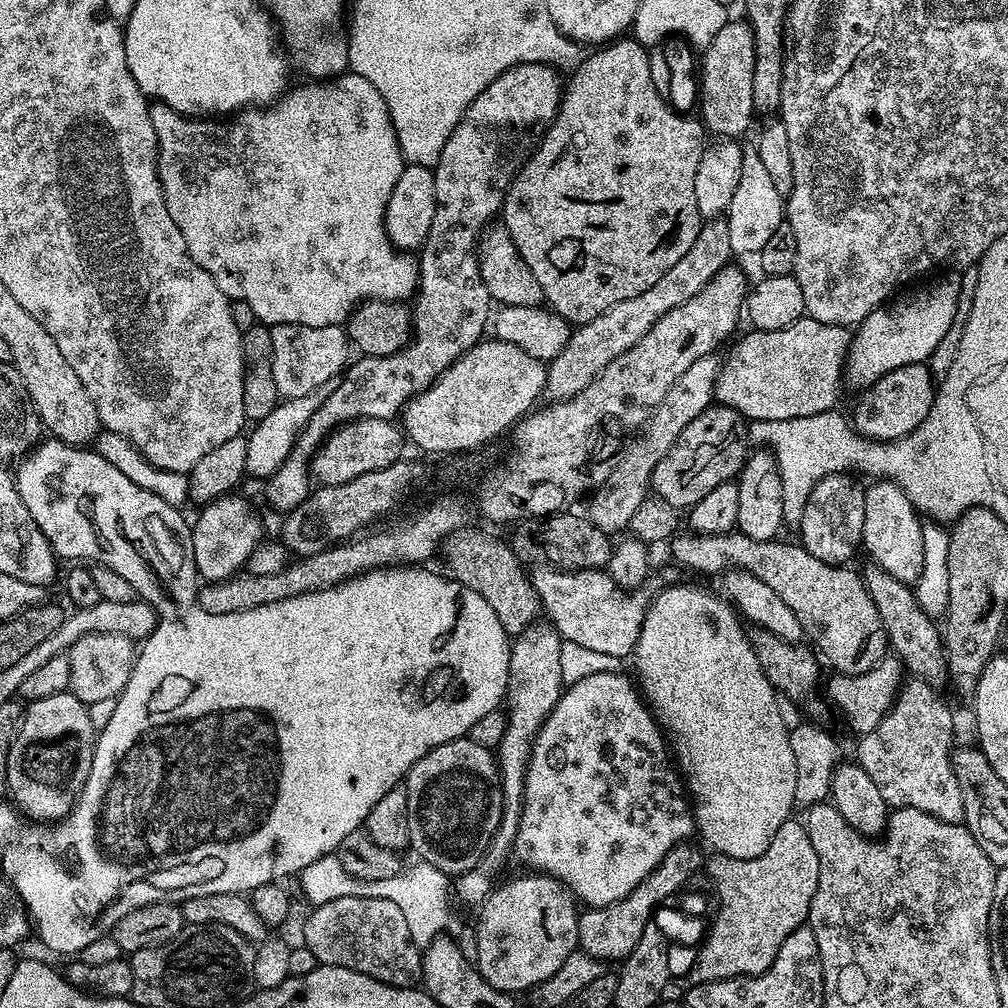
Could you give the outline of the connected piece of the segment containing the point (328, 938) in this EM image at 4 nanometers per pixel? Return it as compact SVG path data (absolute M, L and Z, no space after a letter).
M351 896L317 904L311 911L302 944L314 954L317 965L342 966L345 972L366 974L395 988L414 988L421 983L422 952L410 938L406 917L394 902L377 896Z

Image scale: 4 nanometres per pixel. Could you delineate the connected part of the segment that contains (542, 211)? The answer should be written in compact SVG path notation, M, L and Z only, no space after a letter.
M617 38L595 50L589 51L584 60L578 65L576 71L567 77L566 87L560 97L560 108L556 118L547 125L544 141L540 149L524 164L524 169L513 175L508 191L504 194L504 207L502 209L502 223L510 238L514 238L514 246L518 246L518 254L526 266L530 266L530 274L538 278L538 286L542 286L545 301L550 305L551 311L560 315L572 326L579 326L598 318L614 302L626 302L626 298L638 298L678 258L694 246L694 238L698 238L702 217L698 210L698 201L694 198L694 174L702 162L702 154L706 147L706 129L699 119L691 120L688 116L679 116L668 105L669 101L662 94L658 94L658 86L654 86L654 78L650 78L650 52L645 45L638 43L635 38Z

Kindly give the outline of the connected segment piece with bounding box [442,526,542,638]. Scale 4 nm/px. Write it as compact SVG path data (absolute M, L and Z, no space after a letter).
M471 526L453 532L442 545L442 557L448 563L451 579L457 580L467 591L486 598L490 610L502 622L502 630L515 638L541 615L540 599L532 589L525 565L512 552L511 543L499 540L488 532L475 532Z

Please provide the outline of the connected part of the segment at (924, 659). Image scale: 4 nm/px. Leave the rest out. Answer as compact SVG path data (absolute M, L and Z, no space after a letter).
M871 562L865 564L865 568L862 568L864 585L870 598L874 598L874 606L878 606L878 614L888 635L891 651L900 657L905 669L913 677L925 680L937 690L943 689L942 686L945 687L948 680L948 670L942 632L937 621L924 612L916 600L915 591L909 585L886 574L882 566Z

